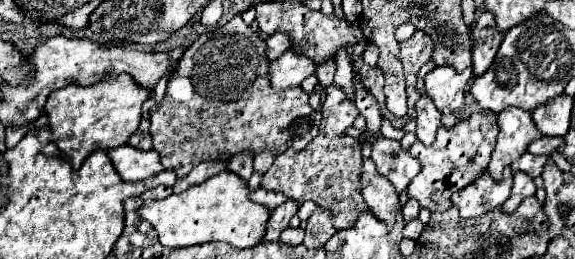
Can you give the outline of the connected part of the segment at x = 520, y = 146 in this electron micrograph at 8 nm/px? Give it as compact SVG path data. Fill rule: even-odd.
M506 107L498 113L498 141L488 163L488 173L492 179L502 179L502 169L510 165L518 155L522 155L530 141L542 137L536 129L532 115L518 107Z

